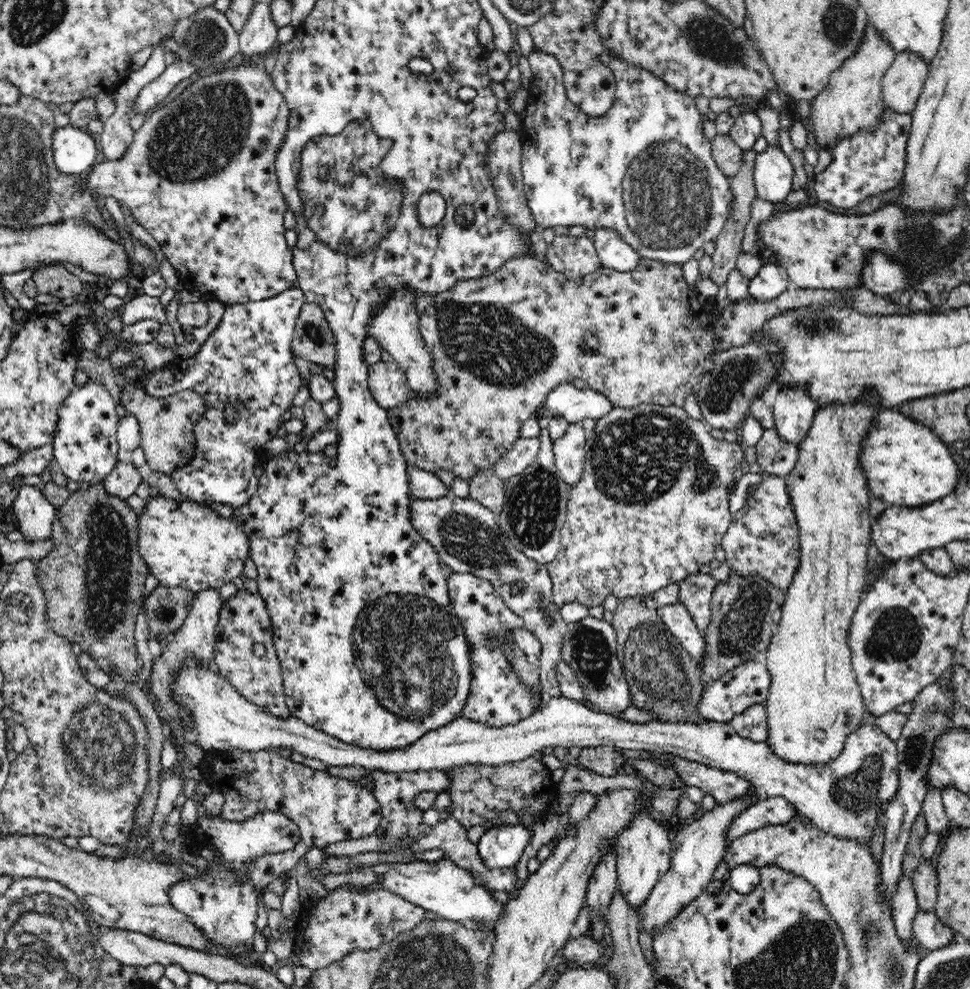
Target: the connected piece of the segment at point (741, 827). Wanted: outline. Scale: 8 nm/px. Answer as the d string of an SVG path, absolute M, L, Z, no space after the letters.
M776 796L776 798L766 797L754 802L746 810L738 812L725 828L725 854L714 871L714 880L722 882L726 878L725 859L732 840L736 840L740 836L746 836L748 832L756 832L760 828L766 828L766 826L786 824L794 818L796 813L796 809L792 807L792 804L781 796Z

